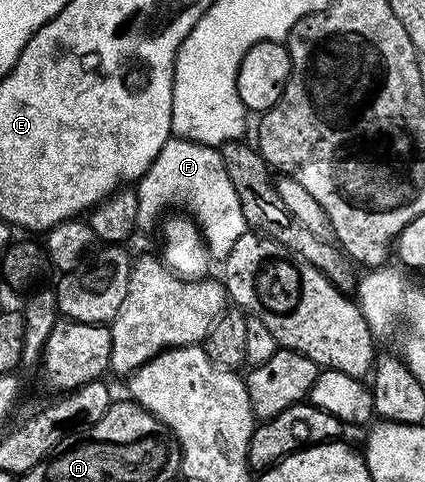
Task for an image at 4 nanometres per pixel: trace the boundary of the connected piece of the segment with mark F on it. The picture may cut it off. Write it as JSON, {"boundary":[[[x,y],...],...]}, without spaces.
{"boundary":[[[171,137],[161,148],[152,167],[138,179],[134,190],[138,203],[136,226],[139,230],[155,228],[161,218],[160,213],[178,202],[188,209],[186,211],[198,226],[213,260],[224,261],[236,240],[248,231],[240,199],[224,167],[222,154],[213,146]]]}

